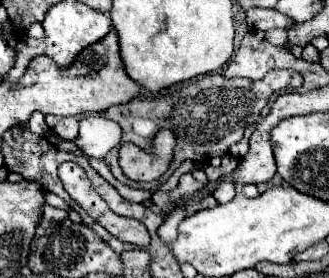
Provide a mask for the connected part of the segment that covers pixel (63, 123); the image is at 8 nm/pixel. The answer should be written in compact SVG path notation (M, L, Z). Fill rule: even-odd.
M47 115L47 125L49 125L49 129L51 129L51 131L59 133L61 137L65 137L65 139L75 139L76 129L78 127L78 117Z

